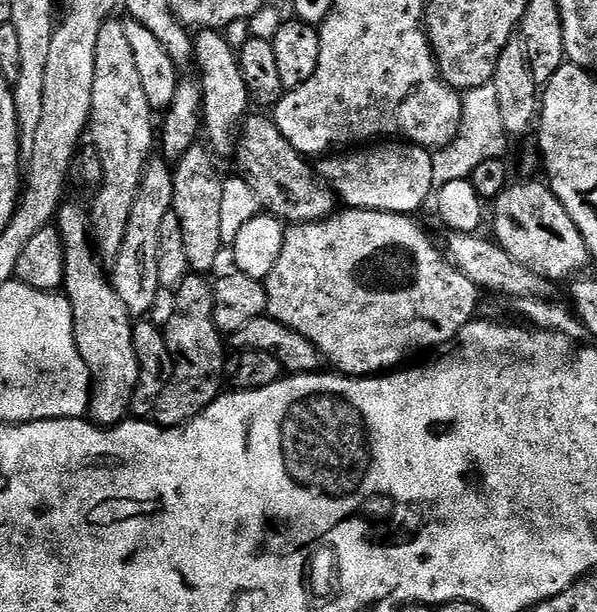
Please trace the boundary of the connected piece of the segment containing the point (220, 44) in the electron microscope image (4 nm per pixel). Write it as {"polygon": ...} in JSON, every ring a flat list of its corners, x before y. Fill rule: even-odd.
{"polygon":[[203,30,195,40,197,64,203,70,203,76,198,77,199,88,203,91,203,110,201,124,205,136,211,139,210,147,216,157,234,157,237,152,237,133,249,115,253,101,245,86,245,74,241,74,239,54,236,45,226,40,224,33,219,30]]}

